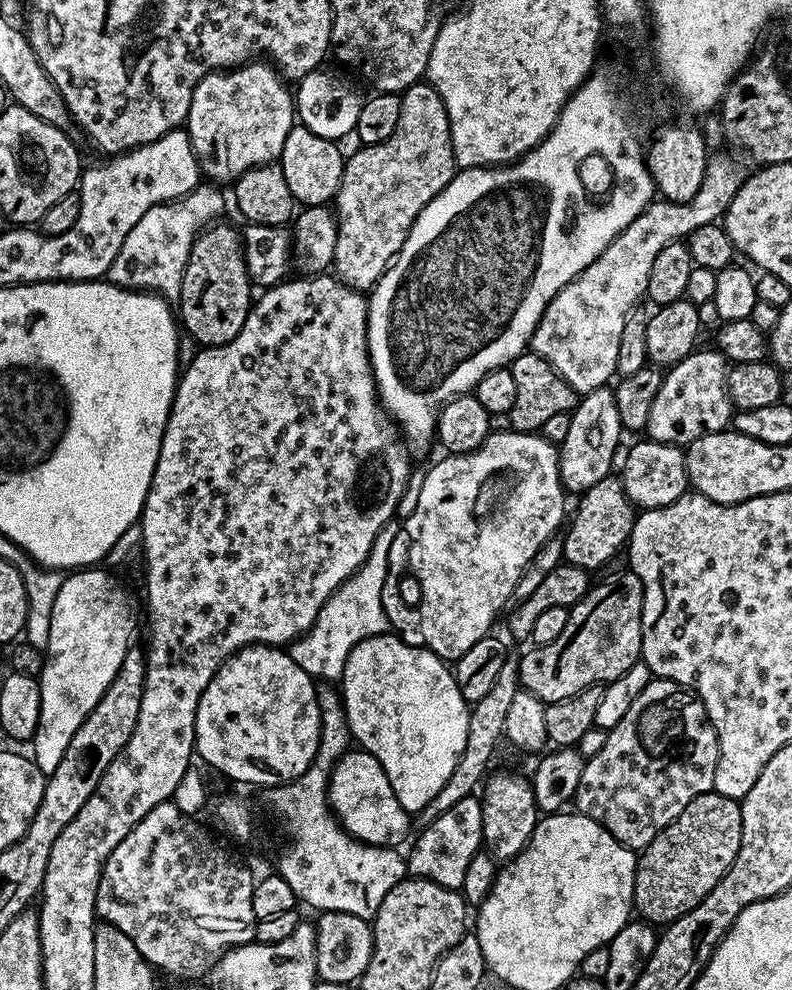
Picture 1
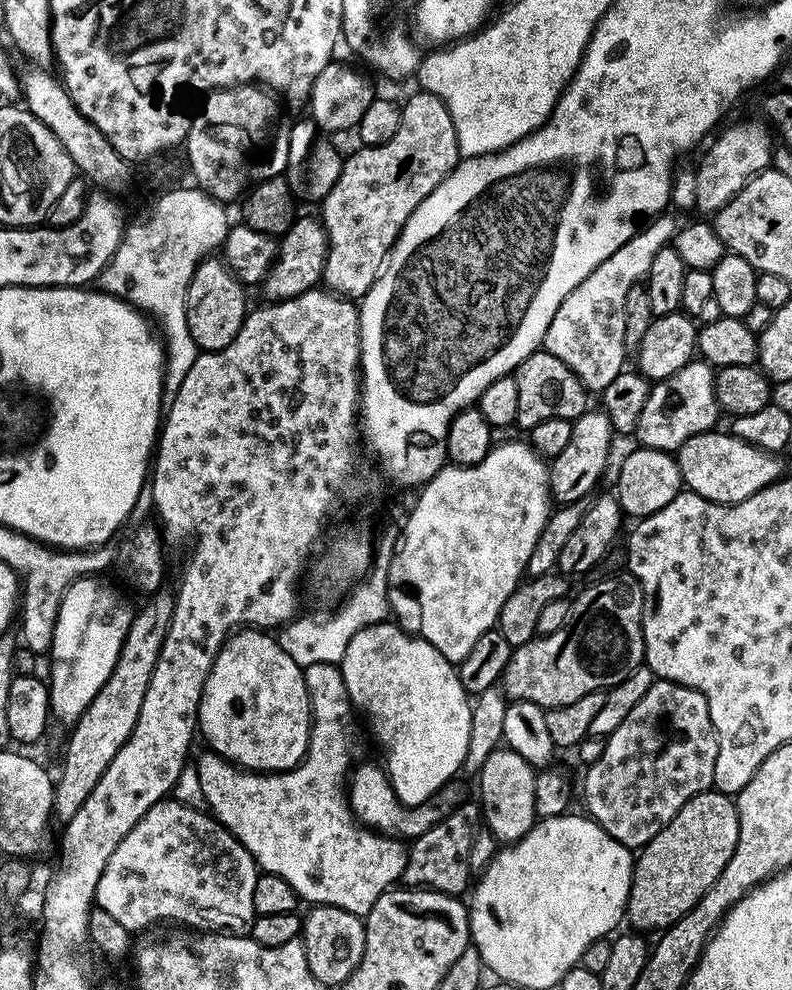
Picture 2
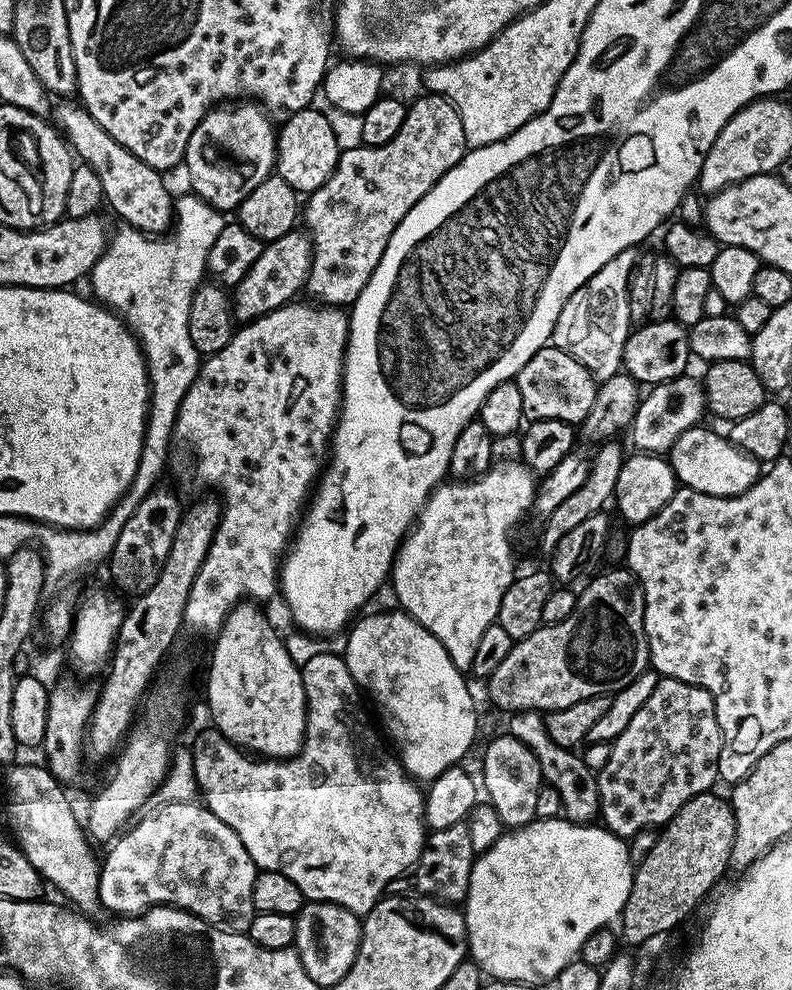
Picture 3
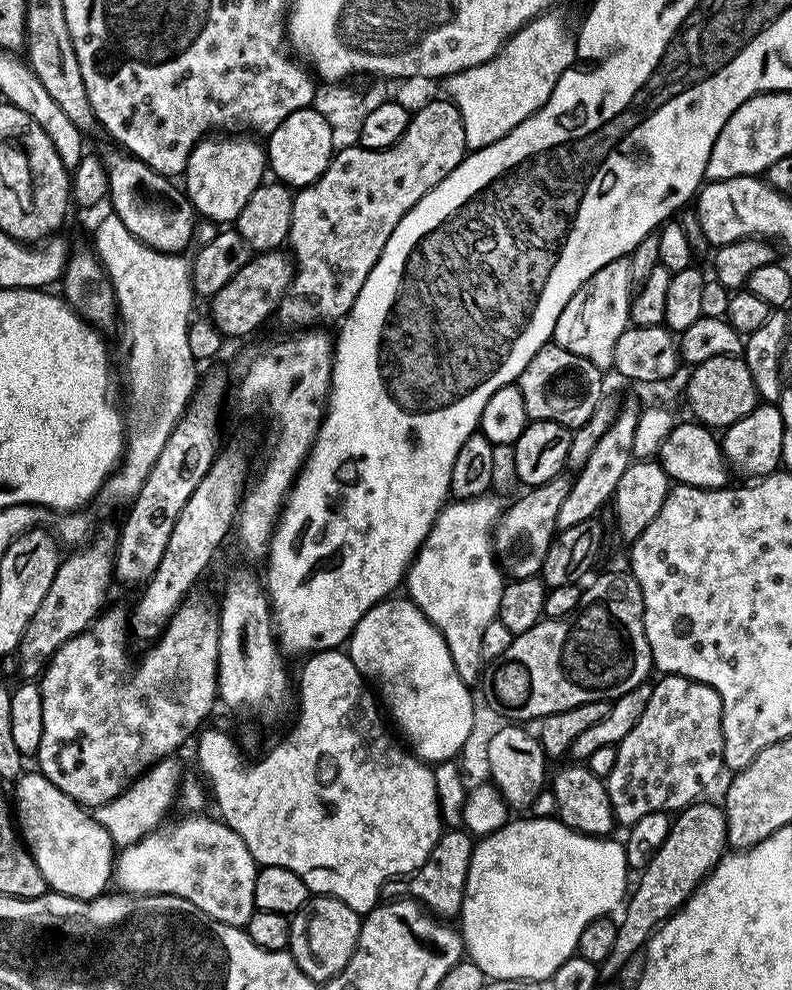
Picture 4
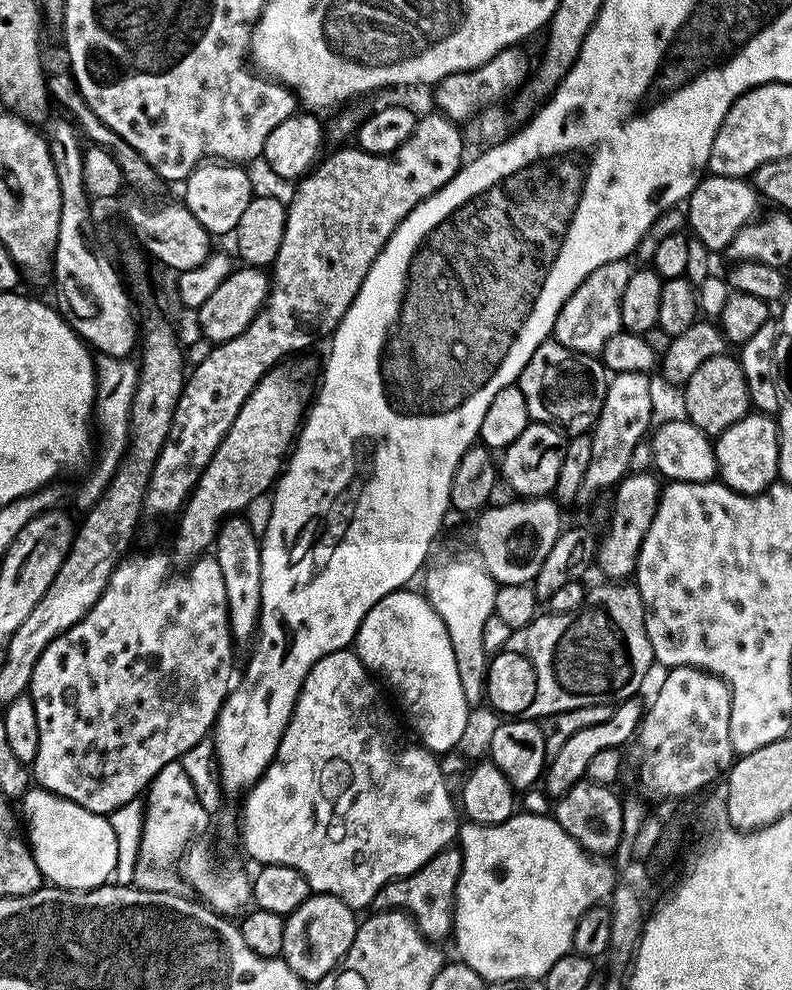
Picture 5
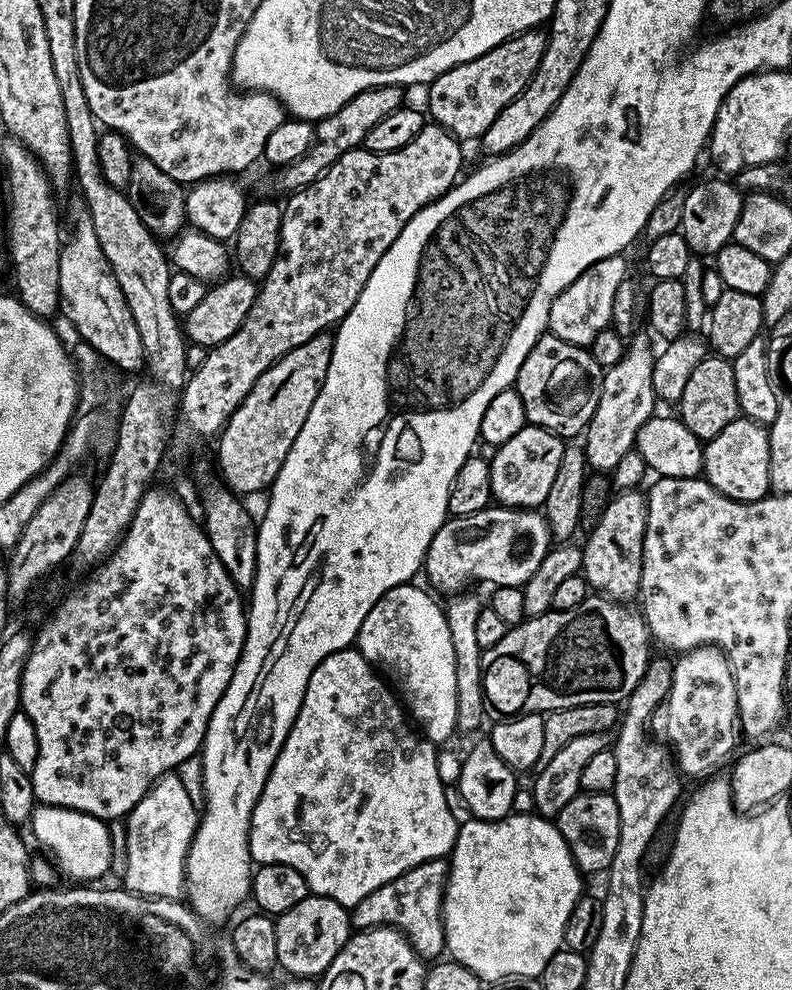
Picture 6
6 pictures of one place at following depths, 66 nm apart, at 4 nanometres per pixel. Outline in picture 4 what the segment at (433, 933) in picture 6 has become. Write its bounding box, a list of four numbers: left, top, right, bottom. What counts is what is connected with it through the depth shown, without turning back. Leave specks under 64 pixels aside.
[383,831,473,922]

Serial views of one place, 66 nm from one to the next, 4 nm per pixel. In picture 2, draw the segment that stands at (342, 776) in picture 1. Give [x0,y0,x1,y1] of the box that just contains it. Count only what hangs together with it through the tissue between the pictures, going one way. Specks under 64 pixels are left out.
[347,762,464,840]

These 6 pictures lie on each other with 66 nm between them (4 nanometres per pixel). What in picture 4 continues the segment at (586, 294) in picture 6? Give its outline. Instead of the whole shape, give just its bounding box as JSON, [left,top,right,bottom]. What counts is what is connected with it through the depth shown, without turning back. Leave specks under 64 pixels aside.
[552,259,634,370]

